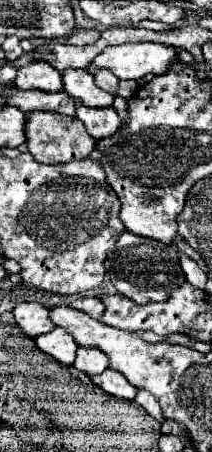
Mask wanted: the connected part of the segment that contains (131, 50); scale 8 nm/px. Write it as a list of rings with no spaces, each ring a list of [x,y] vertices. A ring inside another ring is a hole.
[[[141,42],[141,44],[123,44],[107,46],[85,72],[93,74],[97,68],[111,70],[119,80],[139,80],[145,74],[165,74],[167,66],[177,60],[177,52],[165,44]]]

